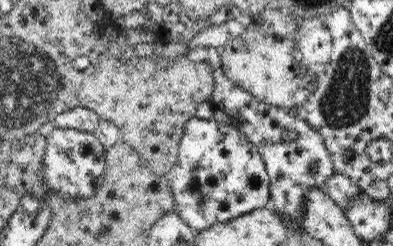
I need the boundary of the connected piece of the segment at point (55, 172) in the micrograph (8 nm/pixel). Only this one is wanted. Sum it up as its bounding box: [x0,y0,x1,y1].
[42,127,106,197]

